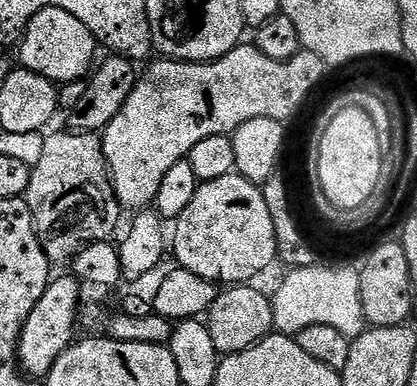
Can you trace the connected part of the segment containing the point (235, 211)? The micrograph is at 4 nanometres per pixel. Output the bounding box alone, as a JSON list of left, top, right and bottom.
[170,174,277,285]

